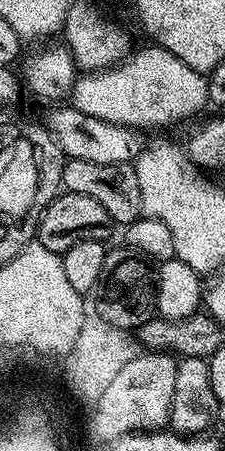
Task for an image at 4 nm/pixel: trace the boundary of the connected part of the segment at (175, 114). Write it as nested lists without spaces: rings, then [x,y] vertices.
[[[148,44],[145,50],[128,54],[126,60],[115,66],[81,73],[72,86],[70,105],[86,116],[149,132],[159,126],[172,126],[183,118],[192,118],[203,106],[207,107],[208,79],[190,68],[190,64],[182,64],[174,52]]]

